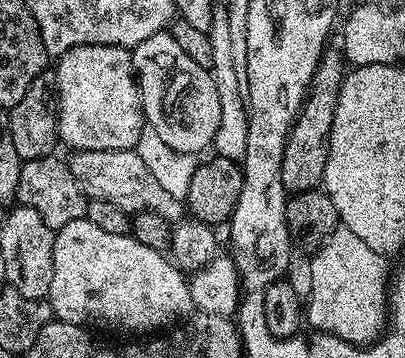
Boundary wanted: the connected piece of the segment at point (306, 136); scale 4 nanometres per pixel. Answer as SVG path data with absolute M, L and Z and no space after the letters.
M327 48L321 54L313 84L305 96L305 104L289 129L285 139L285 154L281 157L281 179L290 195L318 189L326 181L329 168L329 137L335 116L335 104L339 104L339 88L347 73L345 55L340 49Z

